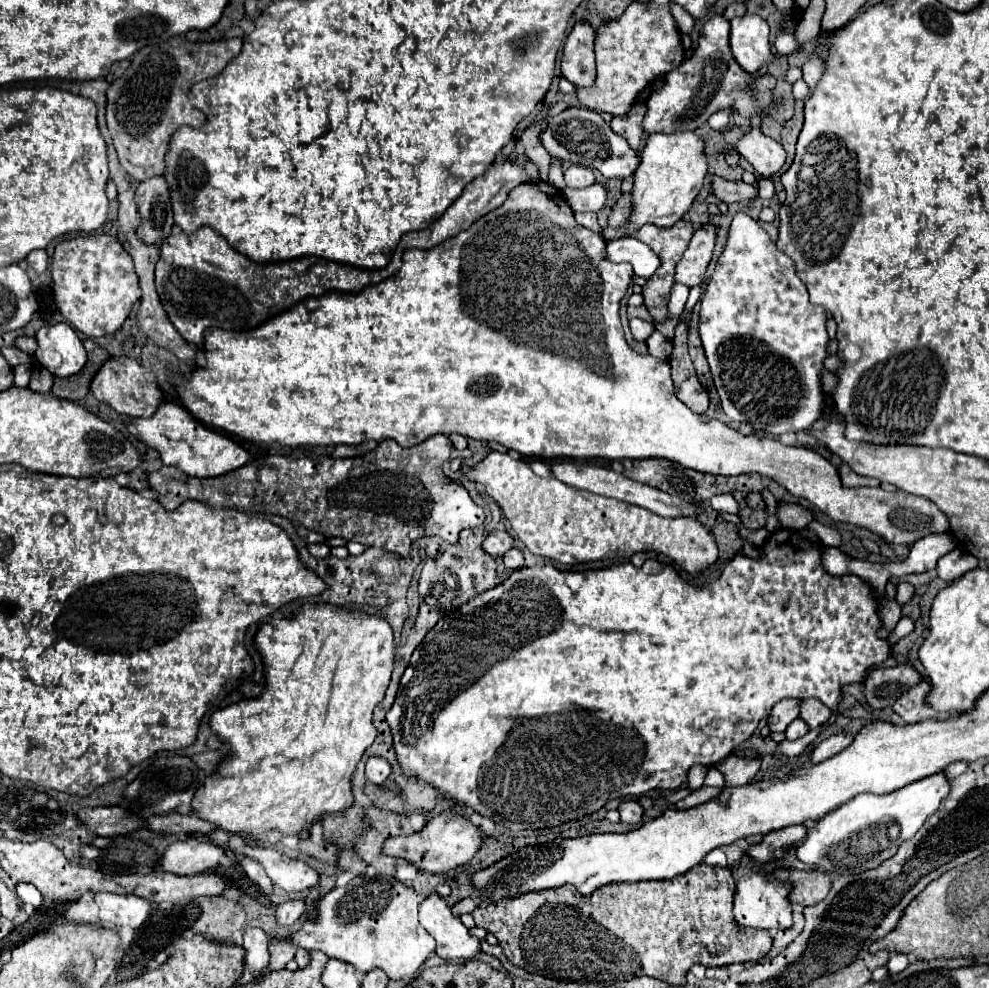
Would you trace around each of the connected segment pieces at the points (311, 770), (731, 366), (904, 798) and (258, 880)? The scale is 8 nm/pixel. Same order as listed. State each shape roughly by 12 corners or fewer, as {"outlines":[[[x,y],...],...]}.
{"outlines":[[[302,605],[192,811],[260,841],[354,803],[388,621]],[[744,211],[698,327],[724,413],[808,429],[826,311]],[[936,773],[856,795],[808,827],[796,859],[830,875],[876,869],[938,809]],[[242,859],[242,869],[264,895],[274,893],[270,877],[254,859]]]}

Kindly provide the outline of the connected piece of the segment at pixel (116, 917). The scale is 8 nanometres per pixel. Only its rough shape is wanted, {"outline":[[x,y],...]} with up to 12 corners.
{"outline":[[96,893],[102,921],[138,929],[152,905],[136,895]]}

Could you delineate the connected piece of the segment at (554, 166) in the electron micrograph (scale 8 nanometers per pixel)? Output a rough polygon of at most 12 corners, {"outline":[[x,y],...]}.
{"outline":[[562,159],[550,161],[548,183],[564,189]]}

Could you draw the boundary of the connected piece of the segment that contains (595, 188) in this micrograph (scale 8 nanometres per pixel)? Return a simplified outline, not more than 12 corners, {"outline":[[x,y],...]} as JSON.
{"outline":[[606,187],[564,189],[572,211],[600,211]]}

